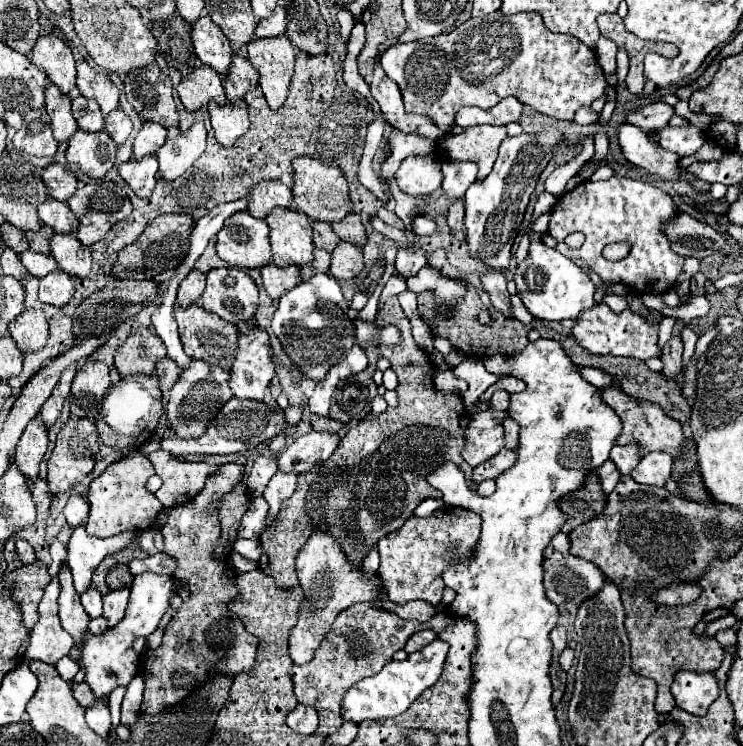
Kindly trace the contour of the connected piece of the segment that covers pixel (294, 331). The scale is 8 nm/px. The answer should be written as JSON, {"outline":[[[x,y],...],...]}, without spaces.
{"outline":[[[317,273],[285,291],[277,303],[271,329],[299,371],[317,381],[327,375],[349,347],[353,347],[353,319],[349,317],[347,301],[343,299],[339,283],[327,273]]]}

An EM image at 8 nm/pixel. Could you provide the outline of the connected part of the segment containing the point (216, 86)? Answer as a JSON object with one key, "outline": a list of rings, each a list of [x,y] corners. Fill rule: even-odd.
{"outline":[[[197,65],[187,75],[183,75],[177,93],[187,111],[197,111],[211,99],[219,105],[227,103],[221,75],[217,75],[217,71],[205,65]]]}

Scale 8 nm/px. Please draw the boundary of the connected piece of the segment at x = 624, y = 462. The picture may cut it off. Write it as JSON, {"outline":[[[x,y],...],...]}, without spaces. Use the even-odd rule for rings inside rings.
{"outline":[[[637,445],[613,447],[609,459],[615,463],[615,467],[621,475],[629,475],[635,469],[635,465],[639,463],[639,449],[637,449]]]}

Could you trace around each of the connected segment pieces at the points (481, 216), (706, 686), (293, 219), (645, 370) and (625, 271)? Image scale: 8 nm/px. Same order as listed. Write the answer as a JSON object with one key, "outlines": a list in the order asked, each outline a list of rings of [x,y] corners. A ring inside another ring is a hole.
{"outlines":[[[[559,129],[521,133],[517,137],[507,137],[501,143],[493,171],[483,181],[475,181],[465,193],[465,237],[471,257],[479,257],[487,267],[509,267],[511,245],[519,233],[537,179],[551,161],[553,149],[561,147],[563,143],[565,135]]],[[[679,671],[671,687],[675,705],[697,717],[707,715],[707,709],[719,697],[719,691],[721,689],[715,671]]],[[[273,209],[265,221],[271,229],[269,241],[275,265],[305,265],[313,261],[313,231],[305,215],[291,209]]],[[[563,335],[563,347],[565,351],[569,351],[569,357],[583,367],[597,367],[601,371],[605,371],[607,375],[611,375],[615,379],[615,383],[629,395],[629,397],[637,397],[637,399],[647,399],[655,405],[659,405],[661,409],[665,409],[665,413],[681,423],[685,423],[689,419],[691,407],[687,405],[687,399],[681,395],[681,389],[675,381],[667,379],[663,373],[653,373],[649,371],[649,367],[643,361],[637,359],[617,359],[617,357],[607,357],[607,355],[589,355],[589,351],[585,351],[571,335]]],[[[611,177],[599,183],[583,181],[553,205],[549,235],[557,239],[555,249],[559,253],[569,259],[583,259],[603,281],[625,283],[633,291],[661,295],[673,287],[683,271],[685,261],[681,255],[671,251],[667,237],[661,233],[663,221],[675,215],[677,211],[673,199],[649,183],[625,177]],[[577,231],[585,235],[585,243],[579,249],[571,249],[565,245],[565,237]],[[619,241],[631,243],[631,253],[619,263],[609,263],[607,259],[603,259],[601,251],[605,245]]]]}

